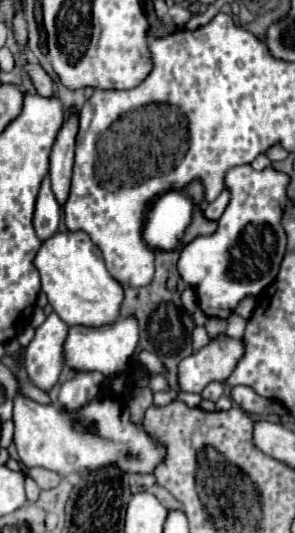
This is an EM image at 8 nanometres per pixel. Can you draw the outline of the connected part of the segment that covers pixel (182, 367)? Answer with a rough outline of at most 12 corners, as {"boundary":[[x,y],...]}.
{"boundary":[[219,334],[179,362],[183,392],[225,380],[243,358],[243,340]]}

